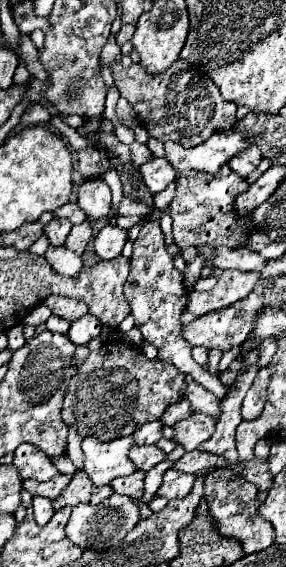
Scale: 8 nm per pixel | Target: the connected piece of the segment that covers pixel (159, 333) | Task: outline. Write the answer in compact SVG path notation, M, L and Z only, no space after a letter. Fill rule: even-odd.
M147 220L141 226L141 232L137 240L133 242L133 258L131 258L131 274L125 284L125 298L131 306L131 314L135 316L135 326L141 330L143 338L151 342L159 350L161 362L171 362L177 366L179 372L191 374L195 382L199 382L203 388L207 388L211 394L215 394L219 400L227 398L229 386L221 384L217 374L209 374L203 370L191 356L191 346L181 336L181 312L187 306L187 290L183 286L181 272L173 266L173 258L167 252L163 232L159 228L157 220Z

